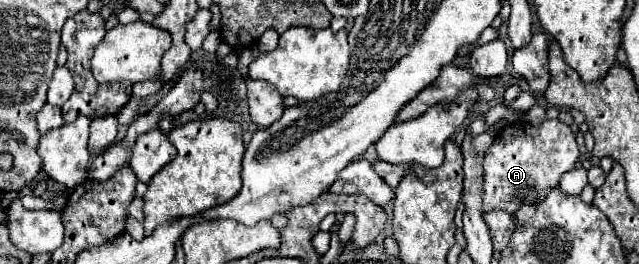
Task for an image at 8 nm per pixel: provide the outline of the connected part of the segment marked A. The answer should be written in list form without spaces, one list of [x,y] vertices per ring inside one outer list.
[[[547,119],[539,127],[529,123],[505,125],[495,137],[485,159],[485,183],[483,183],[483,211],[503,209],[515,213],[521,205],[535,203],[545,197],[547,189],[555,187],[563,173],[575,167],[579,159],[579,147],[575,133],[559,119]]]

